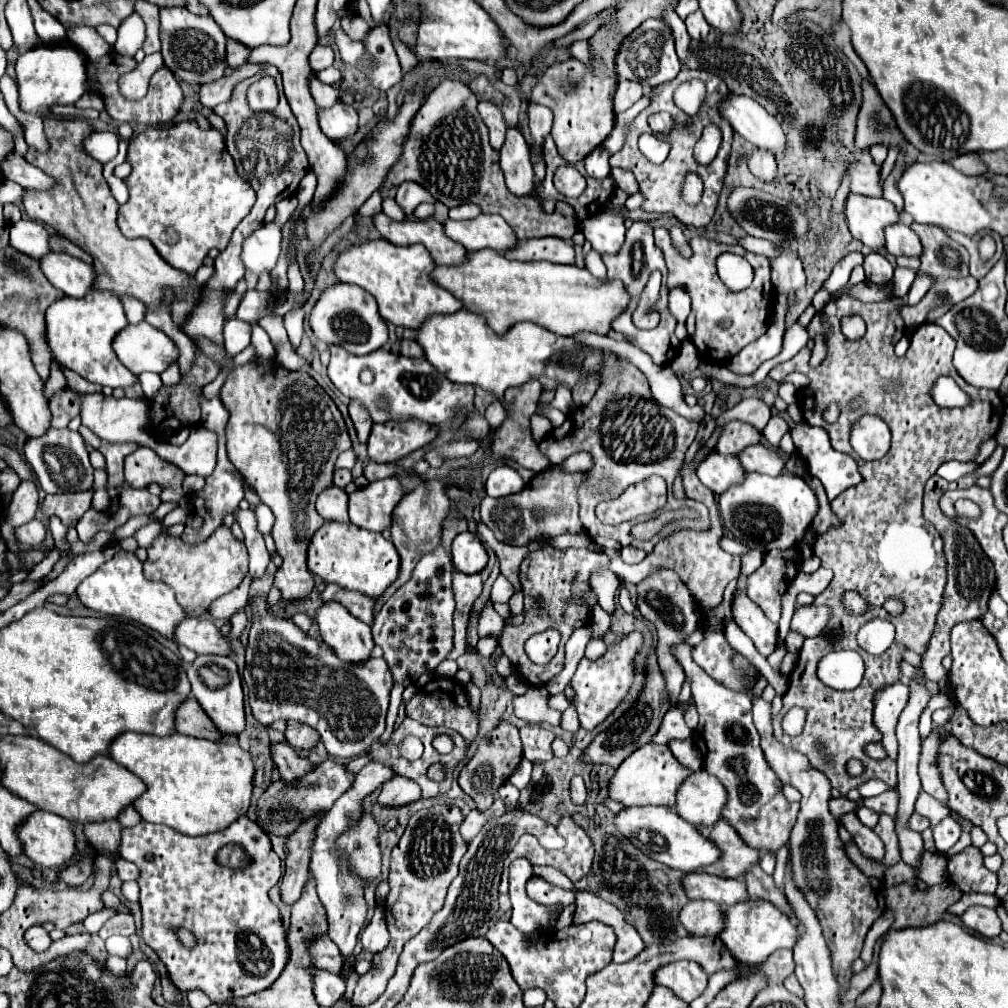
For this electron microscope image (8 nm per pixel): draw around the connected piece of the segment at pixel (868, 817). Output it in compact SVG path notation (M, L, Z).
M862 806L862 808L858 810L858 818L860 818L860 822L862 822L864 826L874 828L874 826L876 826L876 822L878 822L878 812L874 812L874 810L870 810L870 808Z

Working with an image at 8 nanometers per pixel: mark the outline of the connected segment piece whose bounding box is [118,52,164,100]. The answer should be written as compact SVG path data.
M160 52L146 55L134 70L130 70L120 77L118 85L122 95L127 99L140 100L146 94L150 78L156 72L156 68L162 66L164 66L164 62Z

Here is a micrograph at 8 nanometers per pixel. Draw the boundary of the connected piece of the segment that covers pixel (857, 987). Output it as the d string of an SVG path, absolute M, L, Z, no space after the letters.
M880 940L876 942L876 950L874 950L872 962L860 974L854 974L852 986L848 990L842 990L842 1004L854 1002L878 978L878 952L880 952Z

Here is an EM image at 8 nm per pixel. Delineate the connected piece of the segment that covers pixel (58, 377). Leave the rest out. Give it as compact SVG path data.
M52 358L52 364L50 364L50 378L46 380L46 396L52 398L52 394L62 388L66 384L66 378L60 370L60 362L56 358Z

